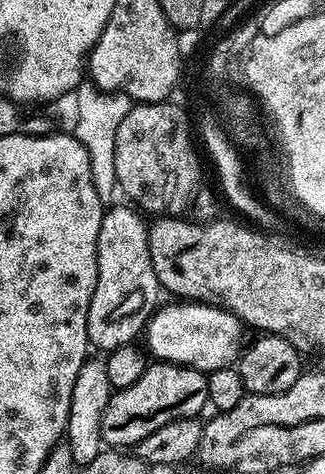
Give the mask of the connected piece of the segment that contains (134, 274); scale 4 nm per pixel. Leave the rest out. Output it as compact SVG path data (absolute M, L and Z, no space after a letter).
M107 207L102 214L100 222L100 238L98 239L98 281L96 282L96 290L92 294L92 306L88 306L88 338L91 345L96 349L102 348L103 353L111 352L116 346L124 346L125 344L133 344L145 333L146 325L150 322L150 317L154 315L159 307L158 292L160 293L160 285L156 278L156 270L152 264L152 254L150 253L150 228L145 224L143 213L135 210L133 207L126 208L110 208Z

